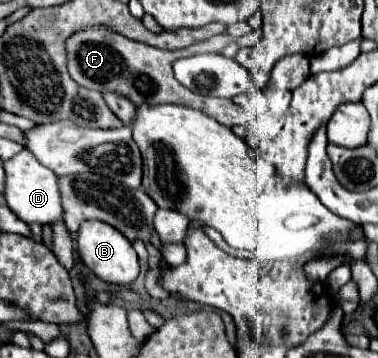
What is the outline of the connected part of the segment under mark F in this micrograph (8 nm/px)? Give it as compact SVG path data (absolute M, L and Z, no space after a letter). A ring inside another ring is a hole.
M95 25L95 27L75 31L65 41L65 51L67 51L69 75L85 89L93 89L99 93L107 93L107 91L117 93L117 95L127 97L133 105L165 105L165 103L185 105L185 107L207 113L209 117L213 117L225 127L233 127L233 125L247 125L243 107L235 105L231 99L197 95L185 89L183 85L179 85L179 81L173 75L173 61L181 57L191 57L195 53L221 53L229 43L231 43L229 33L221 33L181 51L163 51L163 49L133 41L129 37L123 37L105 25ZM119 59L121 59L121 71L119 71Z

